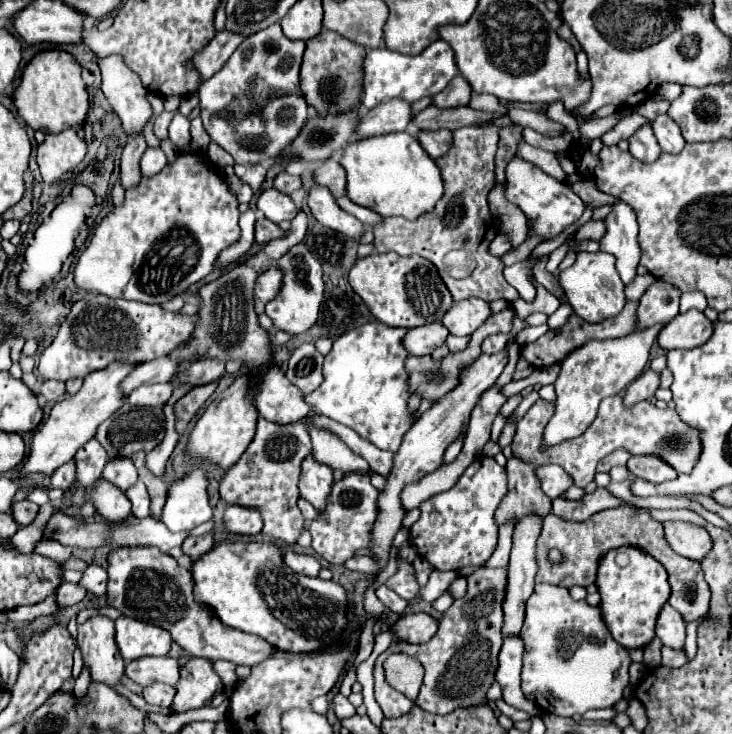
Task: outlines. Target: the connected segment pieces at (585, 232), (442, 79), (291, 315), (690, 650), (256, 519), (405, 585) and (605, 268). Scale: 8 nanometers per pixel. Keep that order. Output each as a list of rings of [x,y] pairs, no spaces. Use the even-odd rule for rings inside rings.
[[[590,219],[588,223],[584,223],[580,229],[578,229],[578,233],[576,233],[576,241],[578,243],[582,243],[582,241],[588,241],[588,239],[592,239],[592,241],[600,241],[602,237],[604,237],[604,233],[606,233],[606,225],[604,225],[604,219]]]
[[[438,39],[430,47],[426,47],[420,55],[400,55],[396,51],[390,51],[386,47],[378,47],[368,51],[364,59],[364,97],[362,105],[366,109],[374,109],[376,105],[388,101],[388,99],[404,99],[408,103],[418,101],[422,97],[432,97],[440,93],[454,77],[458,75],[458,65],[454,59],[452,47]]]
[[[300,243],[300,245],[292,247],[288,251],[288,255],[284,255],[278,261],[278,267],[284,273],[284,285],[282,285],[278,297],[272,299],[266,305],[266,313],[268,313],[268,317],[272,319],[272,323],[274,323],[274,327],[278,331],[286,331],[290,335],[298,335],[298,333],[310,329],[316,323],[316,319],[318,319],[318,311],[320,311],[322,295],[324,295],[322,265],[312,255],[312,251],[308,249],[308,245]]]
[[[702,617],[700,621],[688,623],[688,637],[686,637],[686,647],[684,647],[684,651],[686,651],[686,655],[688,655],[688,661],[692,661],[694,655],[696,655],[696,629],[698,629],[698,625],[700,625],[704,619],[706,619],[706,617]]]
[[[230,505],[224,511],[224,529],[234,535],[258,535],[262,517],[260,513],[252,513],[252,509],[236,509],[236,505]]]
[[[400,561],[400,569],[398,569],[398,573],[396,575],[392,575],[388,581],[386,581],[386,585],[394,591],[394,593],[398,593],[402,599],[406,599],[406,601],[410,601],[416,593],[418,593],[418,581],[414,579],[414,575],[412,575],[412,565],[410,563],[404,563],[404,561]]]
[[[578,253],[576,263],[558,275],[560,285],[566,293],[566,301],[574,307],[576,315],[586,319],[588,323],[598,323],[608,317],[616,317],[624,305],[624,283],[614,267],[614,257],[610,253]]]

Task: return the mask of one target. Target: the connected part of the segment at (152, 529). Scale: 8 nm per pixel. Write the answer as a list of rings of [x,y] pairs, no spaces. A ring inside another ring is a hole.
[[[56,513],[48,519],[42,537],[48,537],[50,541],[58,541],[62,545],[68,547],[80,547],[80,549],[96,549],[96,547],[156,547],[160,551],[170,551],[172,547],[180,547],[182,541],[186,539],[188,533],[172,533],[168,531],[162,521],[154,521],[152,517],[144,517],[138,519],[134,515],[130,515],[128,519],[124,519],[118,525],[112,525],[108,521],[88,521],[88,523],[78,523],[72,517],[64,515],[64,513]]]

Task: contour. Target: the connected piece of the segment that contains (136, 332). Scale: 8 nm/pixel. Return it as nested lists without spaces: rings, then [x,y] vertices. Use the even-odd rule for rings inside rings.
[[[86,295],[76,301],[60,325],[58,337],[44,349],[38,361],[42,379],[84,379],[88,373],[102,369],[116,357],[136,357],[138,361],[152,361],[168,355],[176,345],[192,335],[196,315],[180,315],[164,311],[160,305],[142,301],[112,299],[106,295]]]

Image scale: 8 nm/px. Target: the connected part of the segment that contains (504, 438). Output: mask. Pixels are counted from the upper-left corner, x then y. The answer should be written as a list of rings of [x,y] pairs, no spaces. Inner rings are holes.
[[[507,422],[504,426],[504,429],[498,439],[498,444],[501,449],[503,449],[505,446],[510,445],[512,442],[512,439],[516,432],[516,426],[514,426],[515,423],[513,422]]]

